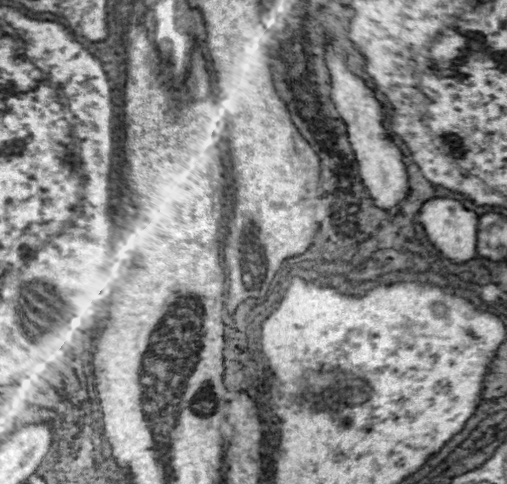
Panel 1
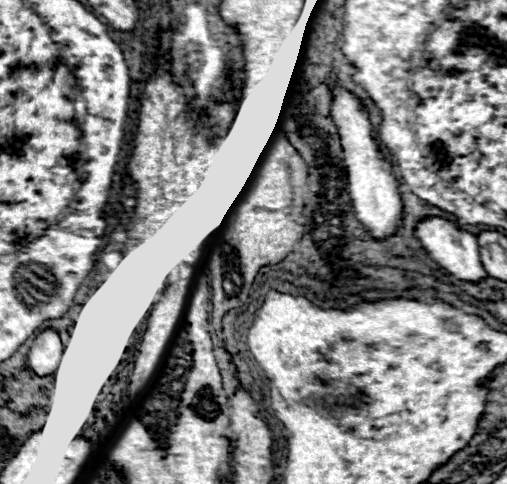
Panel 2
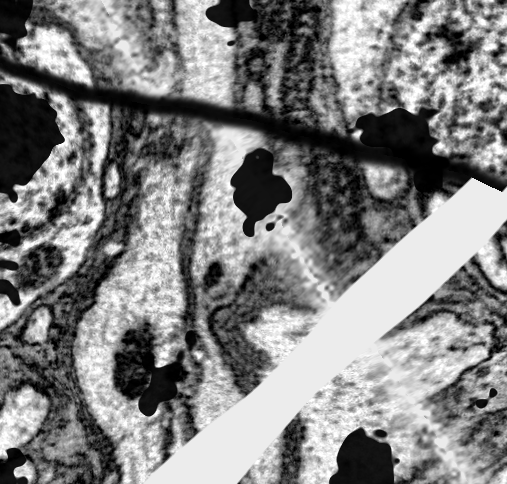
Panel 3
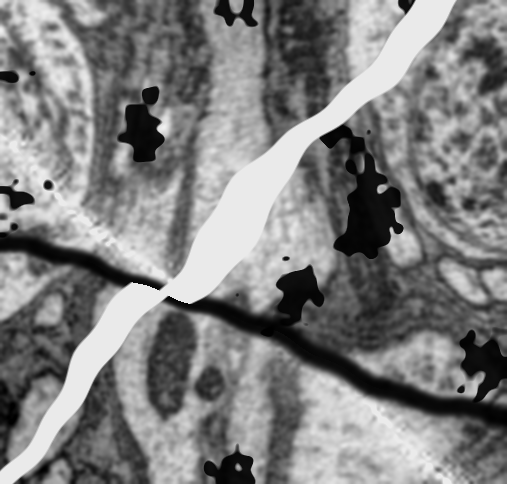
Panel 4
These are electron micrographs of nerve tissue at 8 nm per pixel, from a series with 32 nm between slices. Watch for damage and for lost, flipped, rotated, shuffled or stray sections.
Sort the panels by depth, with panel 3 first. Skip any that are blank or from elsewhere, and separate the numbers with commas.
3, 4, 2, 1

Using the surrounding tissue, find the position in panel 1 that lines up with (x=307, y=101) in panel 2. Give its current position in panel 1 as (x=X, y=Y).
(x=309, y=82)

